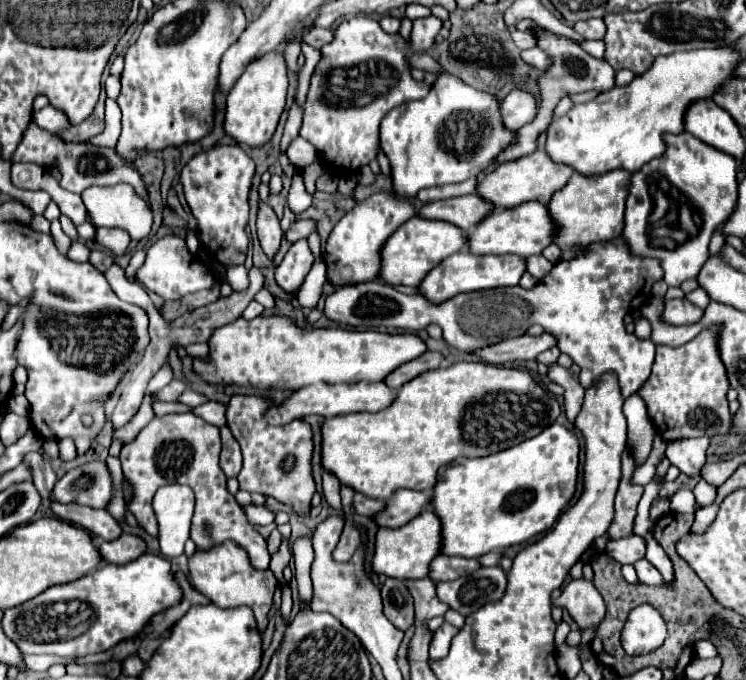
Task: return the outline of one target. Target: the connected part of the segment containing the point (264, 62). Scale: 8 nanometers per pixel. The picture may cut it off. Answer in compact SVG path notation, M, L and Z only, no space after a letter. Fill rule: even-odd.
M268 52L262 58L248 64L240 80L230 90L230 96L226 98L226 120L224 130L228 136L232 136L236 142L246 142L250 146L262 146L266 144L280 120L280 114L286 106L286 94L288 94L288 66L282 52Z

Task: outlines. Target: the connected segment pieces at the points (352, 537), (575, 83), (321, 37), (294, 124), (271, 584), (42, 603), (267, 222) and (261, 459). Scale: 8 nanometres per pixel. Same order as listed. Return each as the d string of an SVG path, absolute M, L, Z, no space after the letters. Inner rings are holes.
M344 516L344 518L346 518L346 526L344 526L340 542L332 554L336 562L348 562L360 544L360 532L358 532L358 526L354 524L354 518L352 516Z
M550 30L538 32L536 34L536 42L538 42L538 48L542 48L550 56L550 66L536 78L536 84L538 84L540 96L542 96L540 112L538 112L538 116L536 116L534 122L530 122L530 124L526 124L526 126L522 126L518 130L518 144L514 148L510 148L508 152L504 152L502 156L498 156L496 162L492 166L488 166L484 174L492 172L498 164L502 164L506 160L516 160L520 156L528 156L528 152L536 152L538 150L538 138L540 138L540 134L546 132L548 124L554 120L554 108L560 102L560 98L570 96L570 94L588 92L588 90L600 90L600 92L604 92L604 90L614 88L614 68L606 60L598 60L598 58L590 56L576 42L572 42L568 38L562 38L562 36L556 36Z
M314 28L308 32L308 38L304 38L304 42L316 50L320 50L330 40L332 40L332 30L328 30L328 28Z
M294 106L290 108L290 114L288 114L288 122L286 122L286 130L284 130L284 136L282 136L282 152L286 152L286 146L288 142L298 136L298 130L300 130L300 124L302 124L302 108Z
M234 542L216 546L210 552L196 552L188 560L188 566L190 566L190 578L194 582L194 588L200 594L204 594L214 606L220 606L220 608L248 606L254 612L258 632L264 634L264 630L268 626L268 612L272 608L272 596L278 588L278 580L270 568L264 572L254 568L246 556L246 552L242 548L238 548Z
M142 554L124 566L104 562L96 572L72 584L56 584L28 604L8 608L2 628L22 654L86 656L134 638L154 614L176 606L180 596L182 590L170 572L170 562L154 554Z
M264 200L258 202L256 232L258 232L258 240L260 240L262 250L272 258L280 246L280 240L282 240L282 226L280 226L280 220L278 220L274 208Z
M232 396L228 402L228 408L226 408L228 428L238 440L244 456L244 464L238 474L240 490L278 498L278 502L290 506L298 516L308 516L310 498L316 492L312 472L310 472L310 458L312 458L310 426L304 420L294 420L286 426L268 424L264 422L262 416L270 406L272 406L270 400L262 400L256 396ZM288 456L294 458L292 470L284 470L282 466Z

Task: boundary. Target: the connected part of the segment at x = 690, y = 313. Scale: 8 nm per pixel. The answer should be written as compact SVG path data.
M676 298L676 300L666 300L666 308L662 312L662 320L672 326L682 326L682 324L696 324L702 318L702 310L690 304L686 298Z

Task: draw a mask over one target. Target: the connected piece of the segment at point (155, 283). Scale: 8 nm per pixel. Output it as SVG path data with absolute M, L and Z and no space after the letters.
M168 234L150 246L146 260L138 268L136 276L146 288L160 294L164 300L180 300L182 296L190 294L190 292L214 288L216 284L222 284L220 278L216 274L212 274L210 270L206 270L202 266L194 268L194 254L188 250L186 240L182 236L176 236L176 234Z

